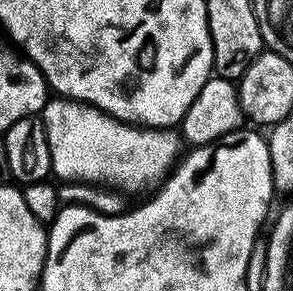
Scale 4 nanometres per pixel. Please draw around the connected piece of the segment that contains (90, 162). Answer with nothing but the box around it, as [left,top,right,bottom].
[42,98,182,188]

